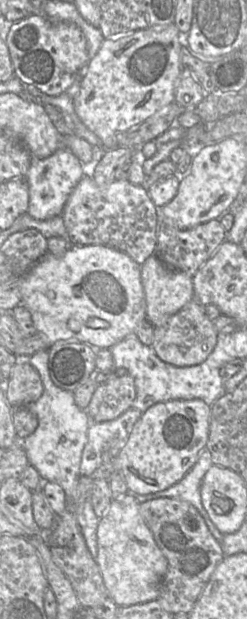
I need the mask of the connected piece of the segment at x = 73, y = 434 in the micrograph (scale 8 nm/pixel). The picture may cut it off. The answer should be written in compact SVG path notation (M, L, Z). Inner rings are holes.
M43 349L30 357L30 364L38 371L44 390L41 397L31 404L31 411L38 418L37 429L23 441L29 464L39 472L43 483L59 484L65 491L67 504L74 502L83 449L87 443L87 432L93 423L86 410L79 408L73 392L56 386L49 373L48 349Z

